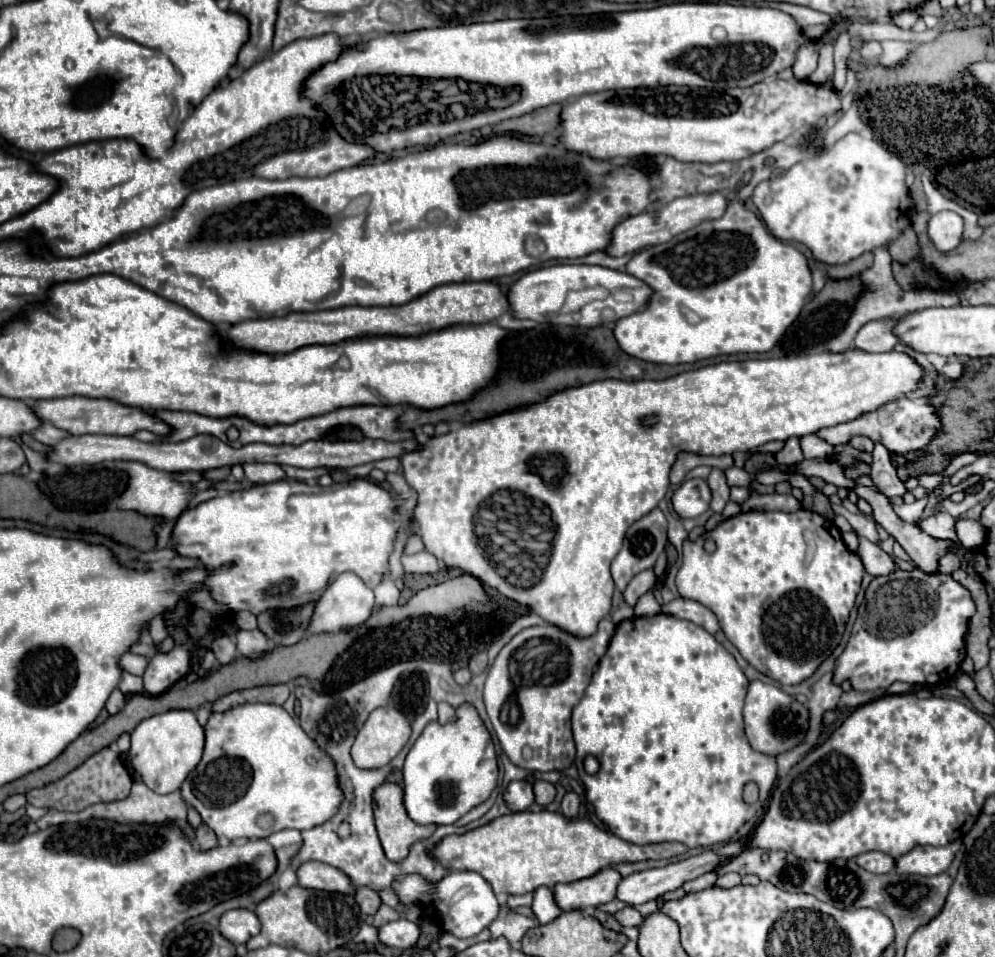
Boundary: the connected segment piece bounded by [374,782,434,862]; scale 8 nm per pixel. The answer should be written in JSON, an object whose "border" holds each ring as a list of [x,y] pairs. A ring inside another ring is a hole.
{"border":[[[384,782],[374,792],[374,816],[384,854],[392,862],[402,862],[410,854],[410,846],[428,840],[434,834],[432,826],[418,826],[408,820],[402,804],[402,788]]]}

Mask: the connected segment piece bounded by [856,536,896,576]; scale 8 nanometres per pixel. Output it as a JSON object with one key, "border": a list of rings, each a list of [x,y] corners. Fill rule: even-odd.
{"border":[[[860,536],[860,546],[856,550],[856,556],[862,560],[862,566],[868,574],[872,576],[884,576],[884,574],[890,574],[894,572],[894,562],[892,558],[874,542],[870,542],[868,538]]]}

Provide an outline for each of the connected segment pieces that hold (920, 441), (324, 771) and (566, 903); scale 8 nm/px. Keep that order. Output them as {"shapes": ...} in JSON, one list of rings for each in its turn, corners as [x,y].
{"shapes":[[[[900,396],[892,404],[886,404],[880,408],[880,412],[872,412],[868,416],[860,416],[860,420],[852,420],[848,424],[838,424],[836,428],[824,428],[818,432],[820,438],[824,438],[828,444],[838,446],[838,444],[848,444],[852,436],[868,436],[874,442],[884,444],[890,452],[896,454],[910,454],[928,448],[928,444],[938,436],[940,432],[940,414],[930,402],[914,402],[906,396]]],[[[242,704],[228,712],[214,712],[204,726],[206,746],[200,764],[182,784],[184,800],[202,816],[216,836],[236,838],[266,838],[284,828],[308,830],[328,822],[340,808],[344,792],[338,786],[334,760],[300,728],[300,724],[274,704]]],[[[606,868],[592,878],[584,878],[570,884],[556,884],[552,888],[554,902],[562,912],[596,908],[616,898],[616,886],[620,882],[620,874],[614,868]]]]}

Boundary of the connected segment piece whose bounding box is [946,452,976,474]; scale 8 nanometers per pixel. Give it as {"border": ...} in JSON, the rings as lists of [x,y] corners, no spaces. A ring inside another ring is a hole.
{"border":[[[966,452],[966,454],[960,454],[960,456],[954,456],[954,460],[952,460],[950,468],[946,470],[946,474],[952,474],[952,472],[960,470],[960,468],[964,468],[964,466],[972,464],[974,460],[976,460],[976,454],[974,454],[974,452]]]}

